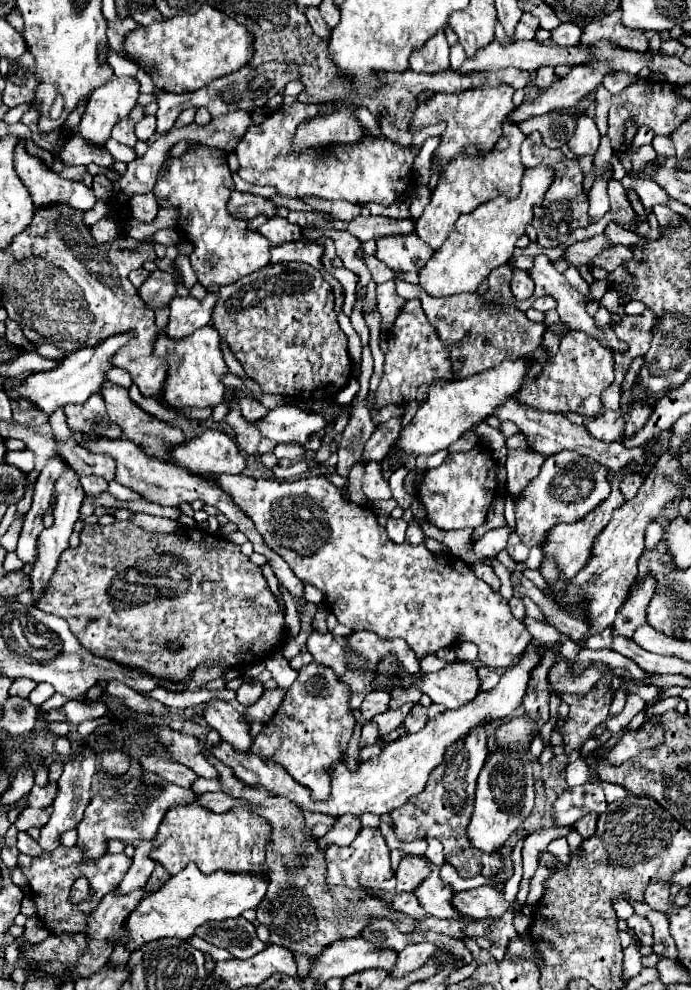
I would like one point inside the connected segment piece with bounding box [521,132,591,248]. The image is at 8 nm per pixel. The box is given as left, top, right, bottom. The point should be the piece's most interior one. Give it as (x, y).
(564, 209)

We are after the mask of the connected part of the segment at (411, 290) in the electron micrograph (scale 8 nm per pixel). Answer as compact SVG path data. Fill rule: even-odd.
M509 264L499 266L489 274L489 286L483 294L455 294L453 298L429 298L429 294L423 294L423 290L415 284L407 284L397 278L397 294L411 300L419 298L423 304L423 310L437 330L439 338L447 344L447 352L451 358L451 370L457 374L457 380L469 378L473 374L481 374L489 368L499 366L505 360L519 360L523 358L523 340L525 340L525 352L533 352L537 348L537 342L541 342L541 334L545 332L545 324L531 322L525 312L521 312L515 306L515 298L511 292L511 276L513 270Z

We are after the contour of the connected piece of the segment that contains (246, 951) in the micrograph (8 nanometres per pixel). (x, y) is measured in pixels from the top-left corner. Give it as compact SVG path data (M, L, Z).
M243 916L229 918L225 922L209 922L199 928L199 936L213 946L229 950L239 960L251 958L265 948L265 942L261 942L255 934L255 926Z

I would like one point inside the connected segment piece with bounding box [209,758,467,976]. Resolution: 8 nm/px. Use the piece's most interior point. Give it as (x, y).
(303, 913)

